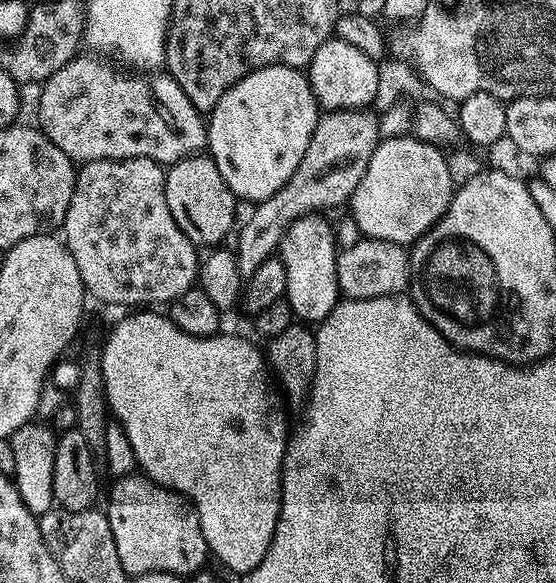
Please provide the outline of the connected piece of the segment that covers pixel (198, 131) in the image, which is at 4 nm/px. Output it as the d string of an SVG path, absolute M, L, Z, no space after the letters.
M83 54L58 68L58 72L54 72L54 76L39 87L40 103L36 106L36 114L40 117L39 129L54 145L62 148L73 163L97 162L107 158L149 158L161 164L171 164L205 149L208 141L205 119L201 111L190 104L190 96L186 96L186 92L182 92L180 85L170 76L165 77L164 86L156 76L131 78L115 70L107 57Z

